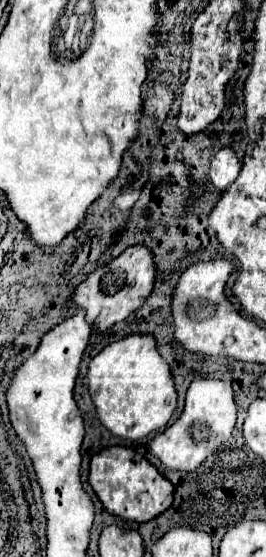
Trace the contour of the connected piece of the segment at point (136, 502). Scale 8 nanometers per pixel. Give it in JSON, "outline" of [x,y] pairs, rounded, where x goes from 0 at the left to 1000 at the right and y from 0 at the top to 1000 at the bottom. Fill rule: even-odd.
{"outline":[[[414,801],[353,815],[338,826],[331,869],[414,923],[496,937],[556,937],[586,930],[647,905],[654,883],[654,873],[534,815],[474,801]]]}

